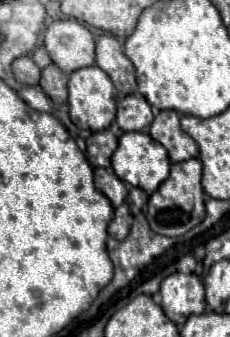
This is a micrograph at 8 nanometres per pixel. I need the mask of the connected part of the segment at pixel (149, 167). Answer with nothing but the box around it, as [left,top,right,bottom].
[112,132,170,194]

